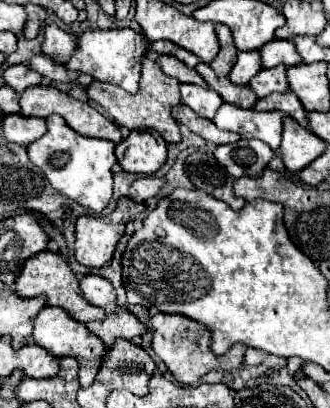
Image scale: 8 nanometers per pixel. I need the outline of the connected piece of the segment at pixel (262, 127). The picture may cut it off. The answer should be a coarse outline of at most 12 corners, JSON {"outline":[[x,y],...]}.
{"outline":[[223,104],[215,126],[243,138],[281,144],[283,112]]}

